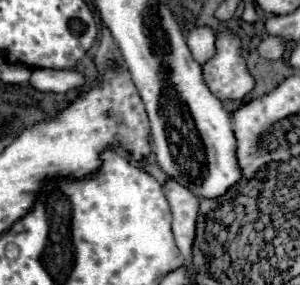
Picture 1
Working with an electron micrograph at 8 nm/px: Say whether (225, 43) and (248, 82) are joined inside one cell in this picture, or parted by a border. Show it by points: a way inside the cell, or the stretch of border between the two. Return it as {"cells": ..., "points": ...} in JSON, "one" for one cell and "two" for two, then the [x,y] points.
{"cells":"one","points":[[237,62]]}

